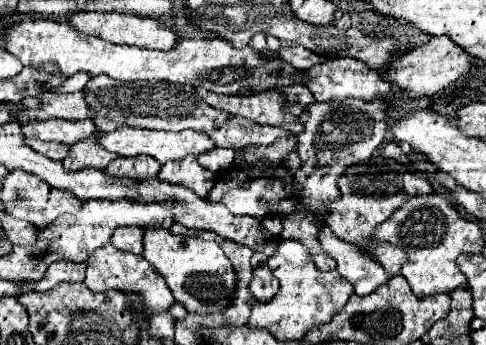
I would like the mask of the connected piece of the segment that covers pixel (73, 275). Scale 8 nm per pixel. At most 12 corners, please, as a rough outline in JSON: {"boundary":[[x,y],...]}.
{"boundary":[[52,263],[38,283],[24,283],[26,291],[48,291],[58,283],[84,281],[86,265]]}

